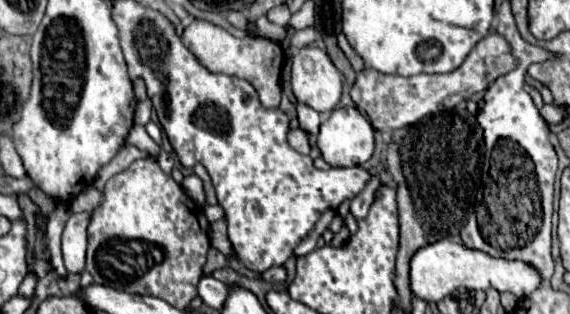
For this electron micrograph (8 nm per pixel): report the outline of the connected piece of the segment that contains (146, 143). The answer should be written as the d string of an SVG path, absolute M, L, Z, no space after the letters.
M133 126L131 132L129 132L129 138L127 138L127 144L133 144L137 146L139 150L151 154L151 156L159 156L159 144L145 132L143 126Z

